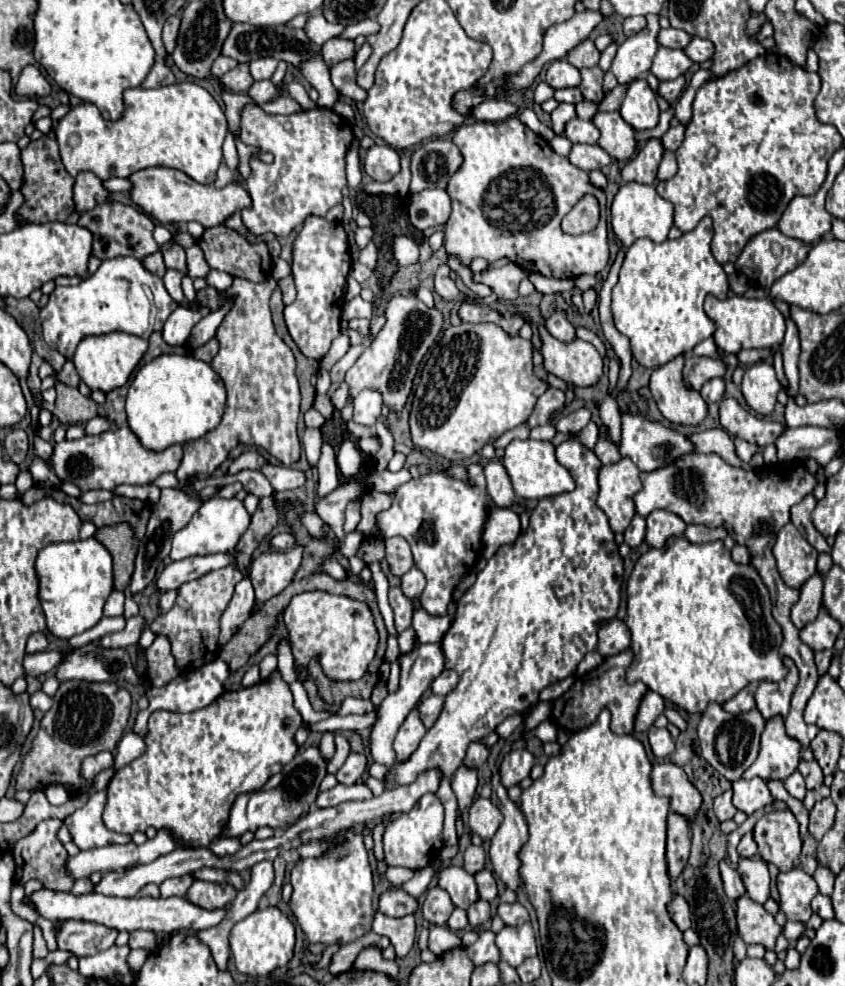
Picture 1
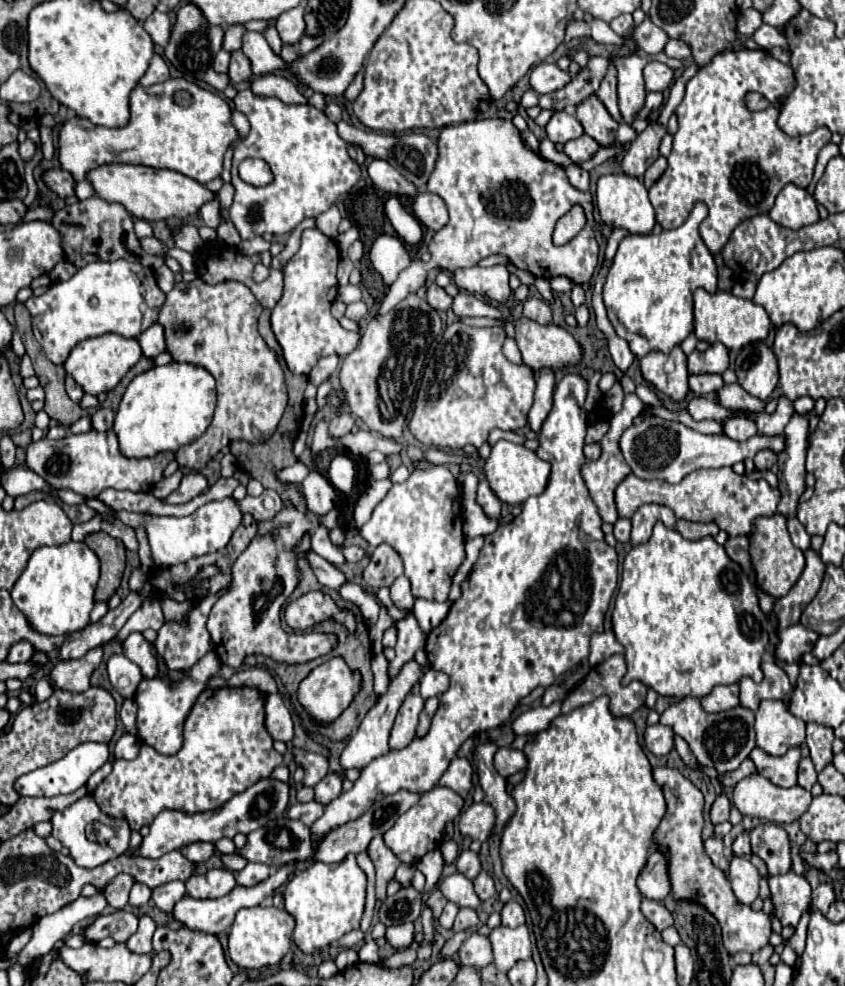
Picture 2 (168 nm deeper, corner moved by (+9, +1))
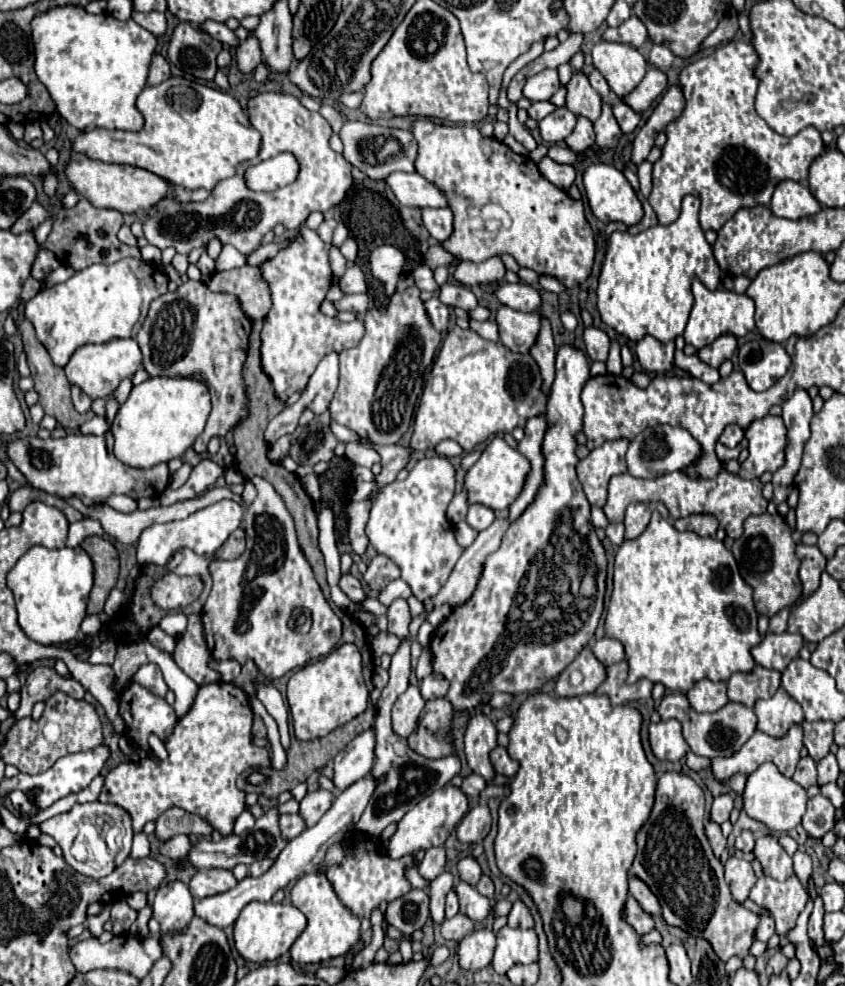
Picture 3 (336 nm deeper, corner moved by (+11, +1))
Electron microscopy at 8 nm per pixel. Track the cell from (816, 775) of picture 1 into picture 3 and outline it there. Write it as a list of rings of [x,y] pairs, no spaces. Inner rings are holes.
[[[803,757],[795,769],[793,781],[797,781],[801,787],[811,787],[817,783],[817,769],[815,769],[815,761],[811,757]]]

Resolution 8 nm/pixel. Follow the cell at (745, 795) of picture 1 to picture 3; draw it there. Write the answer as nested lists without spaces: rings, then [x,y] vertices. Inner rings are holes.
[[[763,763],[755,773],[751,773],[747,777],[743,801],[745,801],[745,811],[749,817],[765,823],[773,831],[787,833],[789,829],[793,829],[801,823],[801,817],[805,813],[807,793],[799,783],[795,783],[793,779],[779,773],[779,769],[773,763]]]

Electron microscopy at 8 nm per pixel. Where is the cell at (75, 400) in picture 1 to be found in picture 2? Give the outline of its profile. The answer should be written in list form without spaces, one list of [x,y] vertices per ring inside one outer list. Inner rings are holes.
[[[23,303],[15,305],[15,329],[19,331],[39,383],[45,389],[45,413],[63,427],[69,427],[77,419],[89,415],[87,409],[81,409],[65,393],[65,369],[61,365],[53,365],[41,351],[41,345],[35,341],[31,331],[31,315]]]

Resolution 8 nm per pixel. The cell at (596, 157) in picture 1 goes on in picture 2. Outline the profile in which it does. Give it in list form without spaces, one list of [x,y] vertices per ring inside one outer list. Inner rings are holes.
[[[581,135],[579,139],[573,139],[573,141],[565,143],[565,155],[571,157],[575,163],[589,161],[597,153],[597,149],[599,149],[597,141],[591,139],[589,135]]]

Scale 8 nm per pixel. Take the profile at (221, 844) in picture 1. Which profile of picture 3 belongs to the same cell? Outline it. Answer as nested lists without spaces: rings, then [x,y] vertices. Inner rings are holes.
[[[175,835],[159,845],[159,853],[169,859],[181,859],[189,853],[189,849],[191,849],[191,841],[187,835]]]

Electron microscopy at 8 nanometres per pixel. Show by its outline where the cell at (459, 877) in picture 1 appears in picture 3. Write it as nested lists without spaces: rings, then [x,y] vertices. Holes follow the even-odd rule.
[[[457,883],[455,891],[459,895],[459,903],[461,903],[461,913],[467,915],[471,921],[479,923],[485,921],[485,917],[491,913],[491,903],[487,897],[479,895],[479,891],[475,887],[471,887],[469,883]]]

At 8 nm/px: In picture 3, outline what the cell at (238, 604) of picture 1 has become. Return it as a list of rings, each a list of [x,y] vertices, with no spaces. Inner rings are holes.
[[[189,615],[187,631],[179,637],[177,649],[173,659],[177,661],[179,669],[189,675],[197,685],[205,683],[217,683],[221,681],[221,675],[213,669],[209,669],[209,651],[205,645],[203,625],[199,615]]]

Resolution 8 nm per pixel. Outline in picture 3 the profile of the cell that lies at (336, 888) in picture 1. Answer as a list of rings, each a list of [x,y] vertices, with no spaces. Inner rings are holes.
[[[323,873],[303,875],[291,889],[291,903],[307,917],[307,927],[299,939],[291,945],[291,959],[297,963],[319,963],[335,957],[343,957],[359,941],[361,921],[343,907],[335,895],[331,883]]]

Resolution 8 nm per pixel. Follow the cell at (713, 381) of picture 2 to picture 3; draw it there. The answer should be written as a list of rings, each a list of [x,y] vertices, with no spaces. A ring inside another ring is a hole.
[[[677,351],[675,365],[677,365],[679,369],[687,371],[689,375],[693,375],[693,377],[701,379],[703,383],[715,383],[715,381],[719,379],[719,371],[717,371],[717,369],[713,369],[711,365],[703,363],[703,361],[699,359],[699,355],[697,355],[697,353],[695,353],[695,355],[691,355],[691,357],[687,357],[687,355],[683,355],[681,351]]]

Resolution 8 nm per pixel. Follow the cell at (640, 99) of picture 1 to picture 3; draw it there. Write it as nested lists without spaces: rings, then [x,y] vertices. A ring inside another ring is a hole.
[[[599,41],[593,47],[593,65],[617,97],[633,91],[647,73],[647,59],[635,47],[613,41]]]

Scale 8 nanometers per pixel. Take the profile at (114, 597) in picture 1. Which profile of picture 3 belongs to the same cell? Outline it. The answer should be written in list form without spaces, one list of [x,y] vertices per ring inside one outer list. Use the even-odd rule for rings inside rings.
[[[89,615],[83,619],[81,623],[81,633],[83,635],[97,635],[101,629],[103,629],[103,619],[99,615]]]

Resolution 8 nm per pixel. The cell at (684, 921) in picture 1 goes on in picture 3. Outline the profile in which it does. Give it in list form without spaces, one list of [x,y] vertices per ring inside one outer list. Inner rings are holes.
[[[631,895],[627,897],[625,909],[623,909],[623,917],[627,919],[627,923],[629,923],[639,935],[645,935],[645,933],[649,933],[651,929],[655,929],[653,917],[647,915]]]

